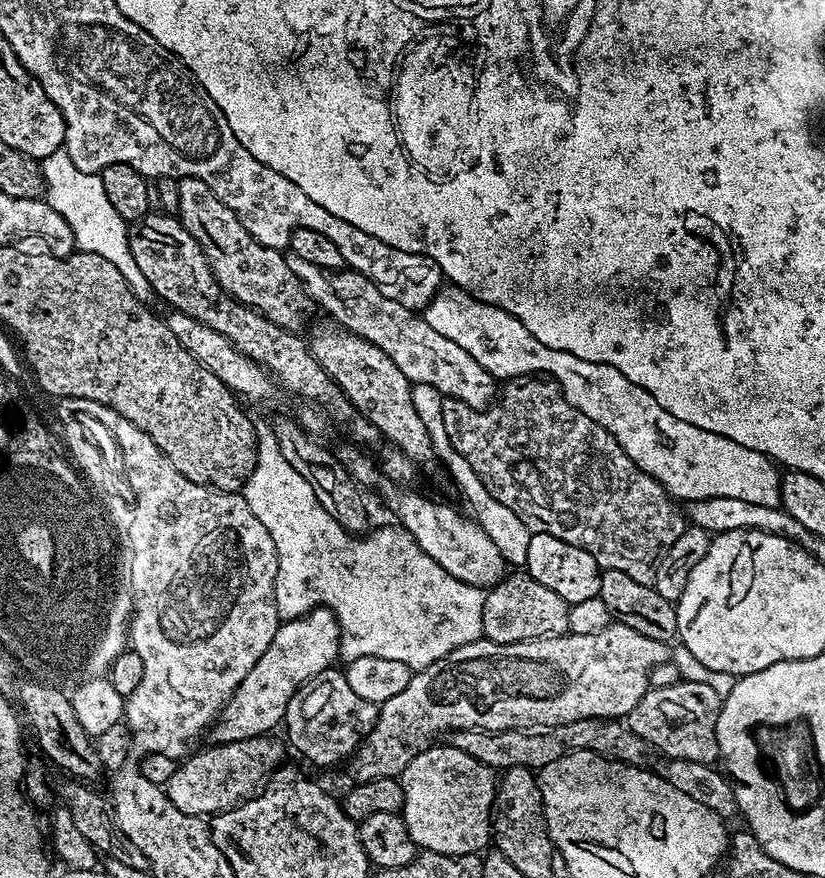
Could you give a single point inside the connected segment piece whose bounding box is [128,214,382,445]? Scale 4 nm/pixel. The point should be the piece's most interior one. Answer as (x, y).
(176, 268)

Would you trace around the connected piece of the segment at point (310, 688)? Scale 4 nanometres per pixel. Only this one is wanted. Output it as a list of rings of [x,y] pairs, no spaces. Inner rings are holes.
[[[339,667],[327,668],[303,685],[294,694],[294,698],[290,698],[290,706],[286,710],[283,723],[283,727],[288,728],[287,743],[291,747],[293,744],[312,764],[347,761],[374,726],[377,711],[377,705],[354,694],[350,682],[346,682]]]

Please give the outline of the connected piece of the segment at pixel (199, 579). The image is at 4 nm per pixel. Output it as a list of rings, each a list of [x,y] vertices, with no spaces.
[[[112,412],[107,429],[118,449],[118,460],[124,463],[124,476],[128,479],[127,487],[133,488],[137,495],[137,510],[134,517],[136,525],[132,524],[130,528],[134,542],[134,563],[131,565],[128,583],[132,596],[130,648],[131,651],[138,654],[138,658],[142,658],[142,682],[138,686],[138,690],[134,690],[134,694],[130,694],[126,698],[124,714],[128,718],[137,716],[144,723],[140,728],[140,732],[144,736],[136,736],[134,740],[135,747],[140,747],[141,753],[177,754],[176,752],[182,751],[203,728],[205,731],[211,725],[217,714],[224,709],[225,702],[232,697],[234,690],[242,682],[242,678],[246,678],[246,674],[250,674],[250,670],[254,670],[254,662],[258,662],[258,658],[262,658],[262,654],[266,654],[266,646],[270,646],[270,642],[274,642],[274,634],[280,629],[282,623],[276,609],[278,554],[274,550],[274,538],[270,538],[266,526],[262,526],[262,522],[258,522],[254,510],[250,510],[250,506],[246,506],[240,492],[218,492],[214,488],[209,488],[207,484],[190,482],[190,478],[181,474],[170,462],[170,458],[166,458],[166,454],[162,454],[162,450],[158,450],[154,438],[150,438],[150,434],[138,430],[138,426],[134,426],[134,422],[130,422],[130,418],[124,418],[122,414]]]

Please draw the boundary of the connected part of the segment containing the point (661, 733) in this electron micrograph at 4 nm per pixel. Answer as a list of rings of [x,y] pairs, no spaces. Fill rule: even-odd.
[[[681,679],[674,686],[649,688],[642,702],[628,712],[626,723],[638,738],[647,742],[649,749],[657,748],[668,760],[712,764],[720,754],[716,727],[721,703],[722,698],[710,686]]]

